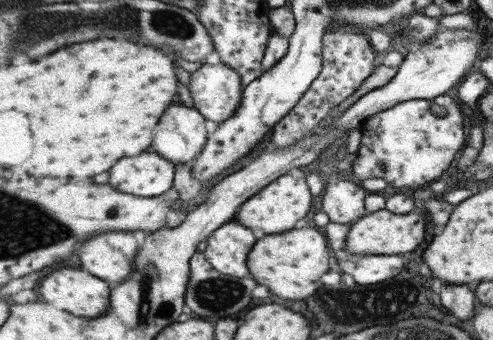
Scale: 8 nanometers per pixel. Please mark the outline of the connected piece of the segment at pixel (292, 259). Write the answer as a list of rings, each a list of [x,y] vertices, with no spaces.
[[[304,224],[299,229],[291,229],[281,233],[269,235],[265,234],[259,238],[257,245],[253,247],[253,259],[248,258],[249,267],[253,267],[253,275],[261,285],[267,285],[275,295],[285,297],[285,299],[309,299],[317,293],[317,289],[321,287],[321,275],[327,273],[329,269],[329,253],[325,247],[325,239],[321,237],[321,233],[317,233],[319,228],[312,228]]]

